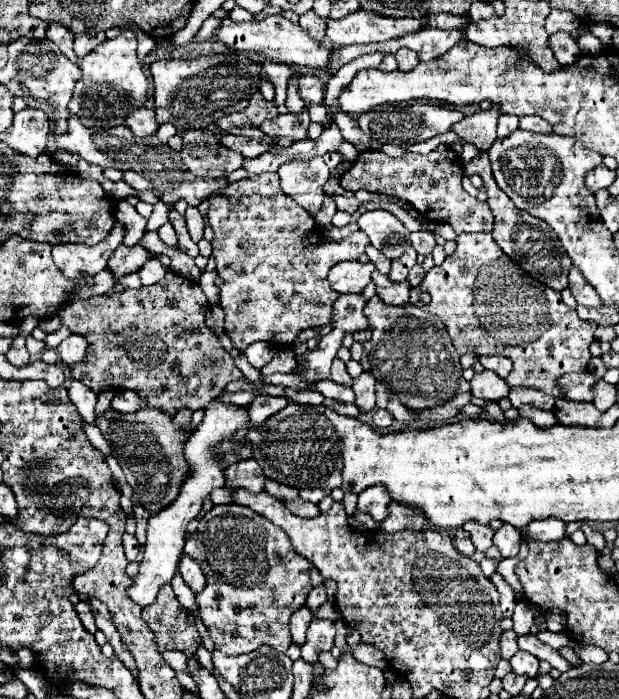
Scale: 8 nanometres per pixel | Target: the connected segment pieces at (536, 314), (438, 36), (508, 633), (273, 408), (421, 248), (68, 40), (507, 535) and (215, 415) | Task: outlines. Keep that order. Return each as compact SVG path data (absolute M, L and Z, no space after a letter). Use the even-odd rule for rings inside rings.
M460 234L456 238L456 244L458 244L456 252L450 254L444 260L444 264L430 268L422 284L418 288L412 288L410 302L418 308L424 308L436 314L444 322L452 338L452 344L460 356L474 352L478 356L480 354L504 354L506 358L510 358L514 364L510 376L506 378L506 384L510 388L532 386L554 398L562 398L564 390L560 388L558 378L570 372L588 370L588 362L592 358L590 344L594 342L594 330L598 326L592 322L580 320L578 314L562 302L560 292L552 288L544 288L544 284L524 274L522 268L500 250L492 234ZM420 292L428 292L432 296L432 302L422 304L418 298Z
M426 28L424 32L416 32L416 36L404 36L396 40L398 48L408 46L412 48L420 60L434 60L442 56L448 48L464 40L462 30L440 30L440 28Z
M504 630L502 632L502 638L500 638L500 648L502 648L502 658L510 660L512 654L518 650L518 644L516 644L518 636L514 630Z
M258 396L250 404L250 420L256 426L262 426L270 416L280 412L288 404L286 398L274 398L274 396Z
M424 230L412 232L412 234L410 234L410 242L412 242L412 246L414 246L414 250L416 250L418 254L430 254L432 248L436 246L434 234L432 234L432 232L424 232Z
M50 24L48 26L48 32L46 32L46 40L52 40L68 60L72 60L72 62L78 60L76 54L74 54L74 50L72 50L74 34L68 32L68 28L64 28L60 24Z
M504 524L500 530L496 530L494 534L494 544L498 546L500 554L504 558L514 558L518 556L518 550L520 550L520 544L522 544L522 536L520 536L520 530L512 528L510 524Z
M218 400L208 404L204 420L198 424L196 432L190 436L188 444L186 444L186 460L188 460L188 464L192 468L192 476L184 482L184 488L182 488L180 496L176 498L176 502L172 502L168 508L164 508L164 512L158 512L148 520L144 558L142 558L142 562L138 566L138 574L132 578L132 586L128 588L130 600L134 604L138 604L140 608L146 608L152 602L156 602L158 590L172 580L172 576L174 576L174 572L178 568L178 558L180 558L182 548L184 548L188 522L194 520L200 514L204 498L214 488L224 486L224 470L220 468L220 462L214 456L214 446L220 440L232 436L246 422L248 422L248 412L244 408L240 408L240 406L232 406L232 404L226 406L226 404L220 404Z

